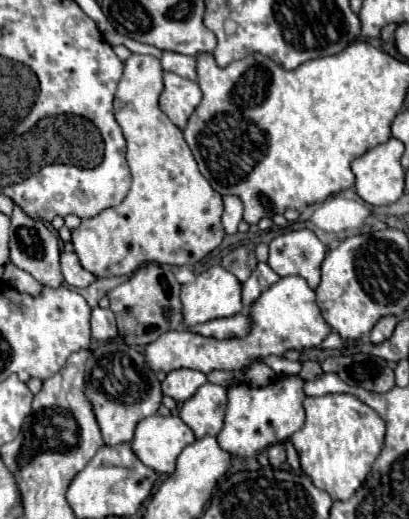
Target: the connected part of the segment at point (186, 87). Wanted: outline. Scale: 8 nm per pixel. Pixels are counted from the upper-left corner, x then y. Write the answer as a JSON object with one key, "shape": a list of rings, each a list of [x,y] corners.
{"shape":[[[165,72],[163,80],[165,80],[165,90],[159,100],[161,110],[169,116],[169,120],[175,126],[183,130],[189,116],[201,102],[201,88],[197,82],[181,78],[173,72]]]}

